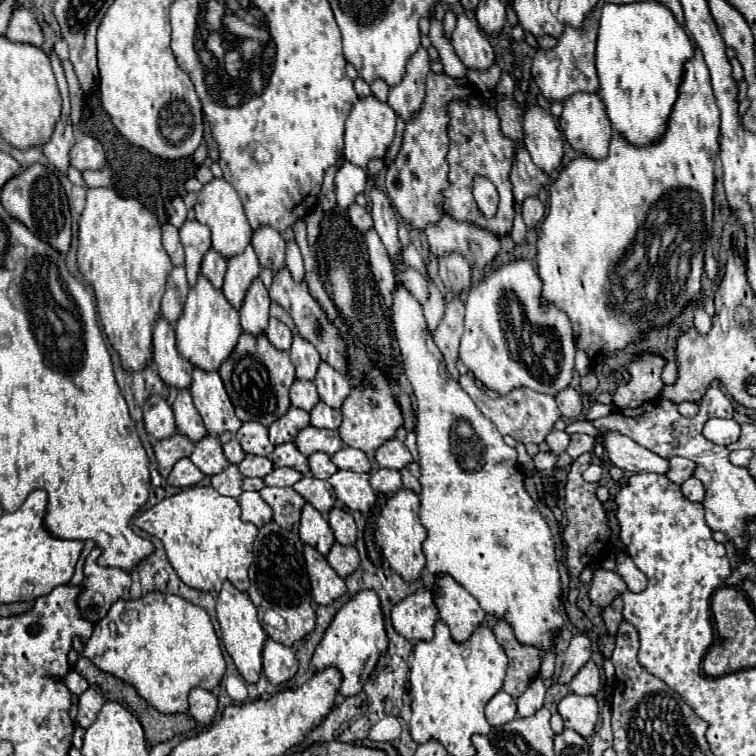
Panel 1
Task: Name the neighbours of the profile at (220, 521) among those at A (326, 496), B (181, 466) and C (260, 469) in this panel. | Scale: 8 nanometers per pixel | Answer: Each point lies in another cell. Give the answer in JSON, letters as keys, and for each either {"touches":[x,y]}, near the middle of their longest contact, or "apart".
{"A":"apart","B":{"touches":[192,486]},"C":"apart"}

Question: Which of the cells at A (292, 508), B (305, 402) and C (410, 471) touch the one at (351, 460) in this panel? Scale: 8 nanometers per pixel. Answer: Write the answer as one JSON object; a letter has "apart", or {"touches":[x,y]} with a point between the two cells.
{"A":"apart","B":"apart","C":"apart"}

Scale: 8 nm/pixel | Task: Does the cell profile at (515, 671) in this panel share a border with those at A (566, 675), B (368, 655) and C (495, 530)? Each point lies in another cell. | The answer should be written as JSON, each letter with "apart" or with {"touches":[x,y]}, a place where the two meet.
{"A":"apart","B":"apart","C":{"touches":[517,638]}}

